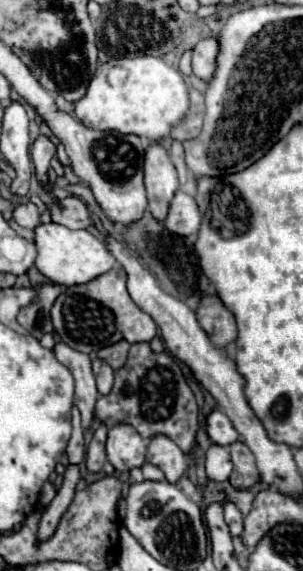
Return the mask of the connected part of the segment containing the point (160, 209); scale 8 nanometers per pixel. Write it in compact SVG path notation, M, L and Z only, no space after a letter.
M150 143L146 149L144 183L148 193L148 209L158 223L164 223L170 201L178 191L178 175L168 153L158 143Z

